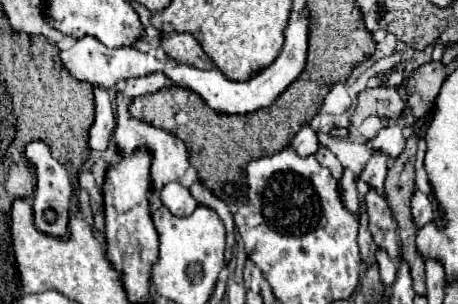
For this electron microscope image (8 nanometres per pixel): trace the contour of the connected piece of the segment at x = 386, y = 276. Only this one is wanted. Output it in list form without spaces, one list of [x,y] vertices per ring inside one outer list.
[[[378,250],[378,252],[376,252],[376,260],[378,260],[378,269],[382,284],[384,284],[384,286],[392,284],[396,279],[396,265],[398,265],[400,258],[390,260],[390,257],[384,250]]]

